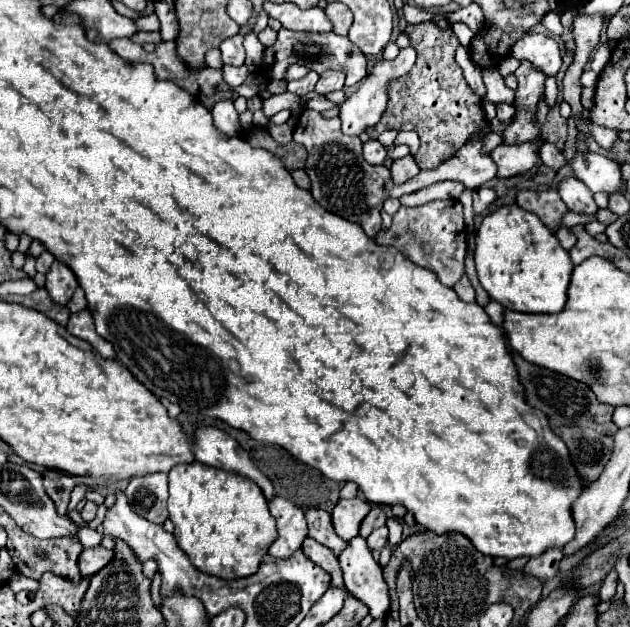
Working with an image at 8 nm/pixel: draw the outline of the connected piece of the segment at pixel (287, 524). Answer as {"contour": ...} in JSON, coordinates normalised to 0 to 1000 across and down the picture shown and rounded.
{"contour":[[[444,791],[429,797],[425,807],[441,833],[441,861],[429,871],[429,884],[435,890],[460,890],[460,884],[479,874],[479,864],[489,855],[486,823],[473,807]]]}

